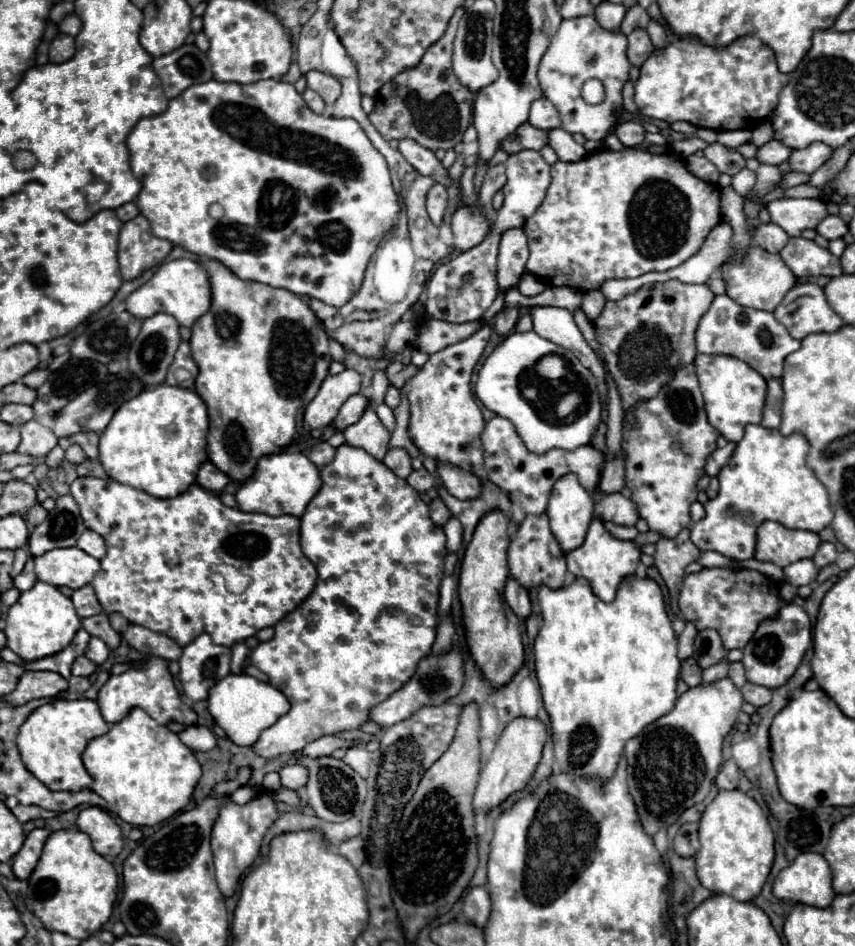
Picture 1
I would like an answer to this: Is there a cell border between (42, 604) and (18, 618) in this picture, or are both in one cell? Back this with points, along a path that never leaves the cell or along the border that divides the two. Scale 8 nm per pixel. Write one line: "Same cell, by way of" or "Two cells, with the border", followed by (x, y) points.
Same cell, by way of (33, 616)

